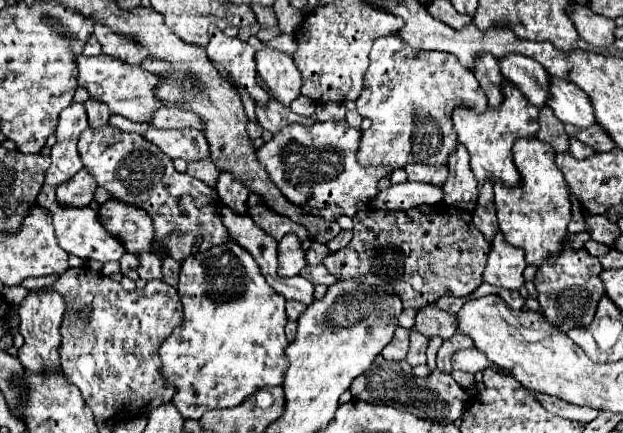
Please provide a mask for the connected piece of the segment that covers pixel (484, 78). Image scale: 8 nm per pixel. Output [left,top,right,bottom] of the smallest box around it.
[473,54,505,108]

